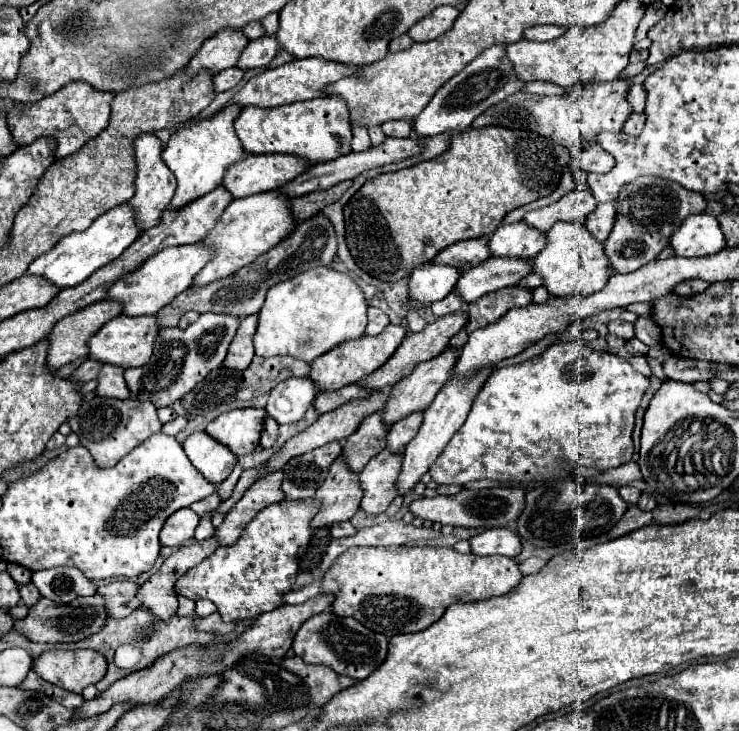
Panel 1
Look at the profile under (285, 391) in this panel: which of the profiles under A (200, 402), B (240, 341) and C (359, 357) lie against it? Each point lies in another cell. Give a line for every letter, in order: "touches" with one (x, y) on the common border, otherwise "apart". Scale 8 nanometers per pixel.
A: touches (288, 378)
B: apart
C: touches (313, 382)

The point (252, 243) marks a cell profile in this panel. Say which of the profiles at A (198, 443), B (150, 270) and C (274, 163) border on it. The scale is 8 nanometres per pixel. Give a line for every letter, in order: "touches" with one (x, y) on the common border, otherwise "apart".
A: apart
B: touches (205, 264)
C: touches (254, 194)

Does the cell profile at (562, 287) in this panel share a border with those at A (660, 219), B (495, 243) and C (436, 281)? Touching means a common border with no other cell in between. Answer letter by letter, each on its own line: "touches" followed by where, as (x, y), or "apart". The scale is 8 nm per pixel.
A: touches (607, 258)
B: touches (543, 247)
C: apart

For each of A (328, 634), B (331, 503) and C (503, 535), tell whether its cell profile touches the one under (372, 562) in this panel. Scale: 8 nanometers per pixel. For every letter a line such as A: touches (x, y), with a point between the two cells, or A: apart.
A: touches (360, 622)
B: apart
C: touches (492, 554)

